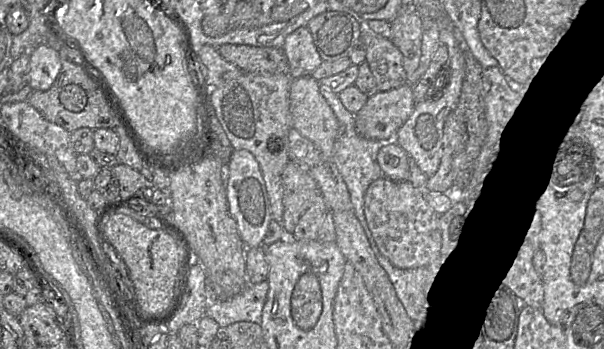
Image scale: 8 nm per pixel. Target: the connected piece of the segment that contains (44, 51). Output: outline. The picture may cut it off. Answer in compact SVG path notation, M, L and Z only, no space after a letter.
M40 44L29 52L27 83L33 90L46 91L54 83L62 62L59 53L47 44Z

